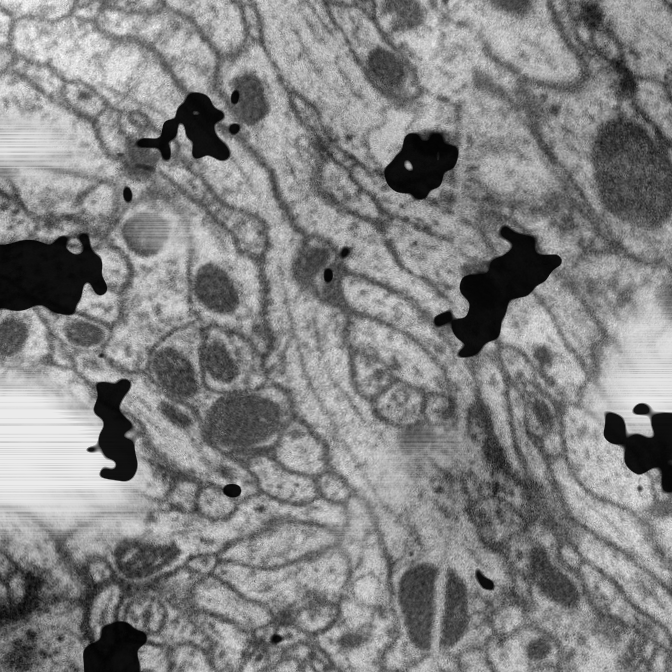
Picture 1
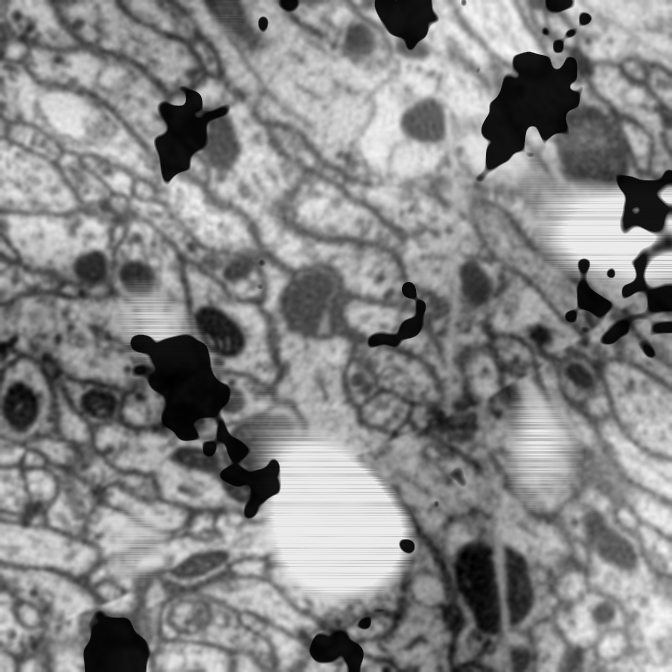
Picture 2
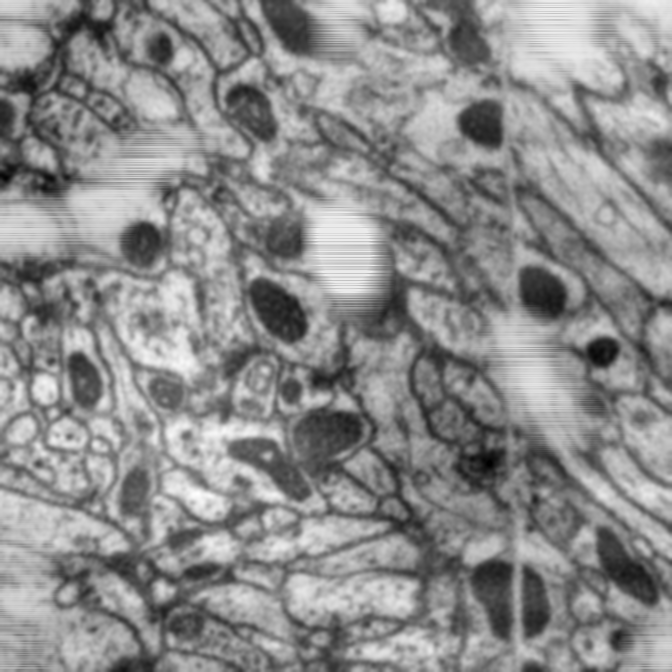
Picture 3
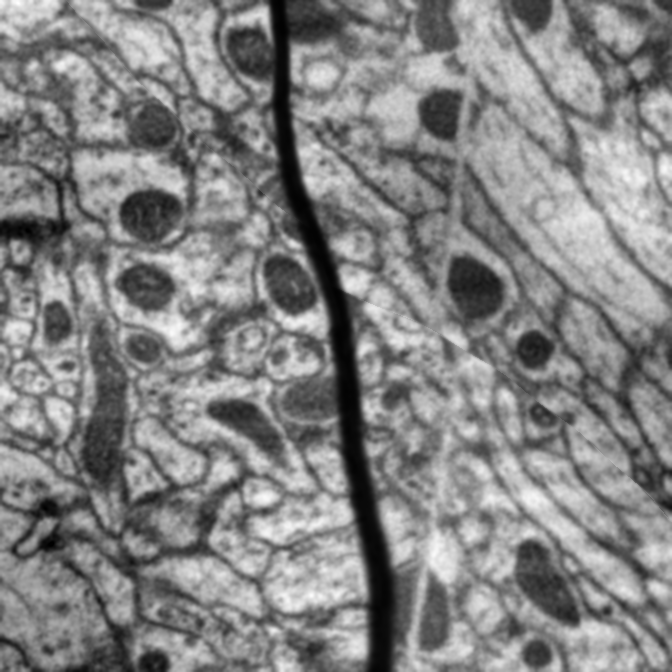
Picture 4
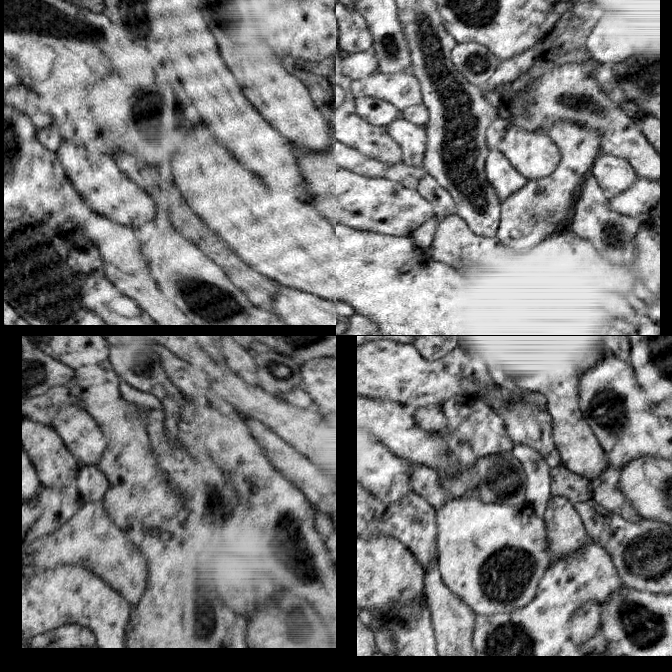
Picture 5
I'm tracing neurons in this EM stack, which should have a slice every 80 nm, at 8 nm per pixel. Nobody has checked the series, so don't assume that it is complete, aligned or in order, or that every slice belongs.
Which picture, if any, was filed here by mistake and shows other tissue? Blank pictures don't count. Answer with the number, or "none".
none

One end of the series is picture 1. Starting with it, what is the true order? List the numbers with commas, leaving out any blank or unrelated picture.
1, 2, 3, 4, 5

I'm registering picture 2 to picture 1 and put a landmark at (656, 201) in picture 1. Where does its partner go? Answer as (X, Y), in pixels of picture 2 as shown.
(611, 167)

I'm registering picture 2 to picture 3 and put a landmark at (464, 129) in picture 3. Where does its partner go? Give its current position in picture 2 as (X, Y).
(411, 131)

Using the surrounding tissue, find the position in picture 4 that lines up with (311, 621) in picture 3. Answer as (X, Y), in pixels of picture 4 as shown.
(287, 604)

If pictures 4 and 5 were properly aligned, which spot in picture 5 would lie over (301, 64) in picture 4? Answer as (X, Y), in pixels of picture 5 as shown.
(15, 52)

